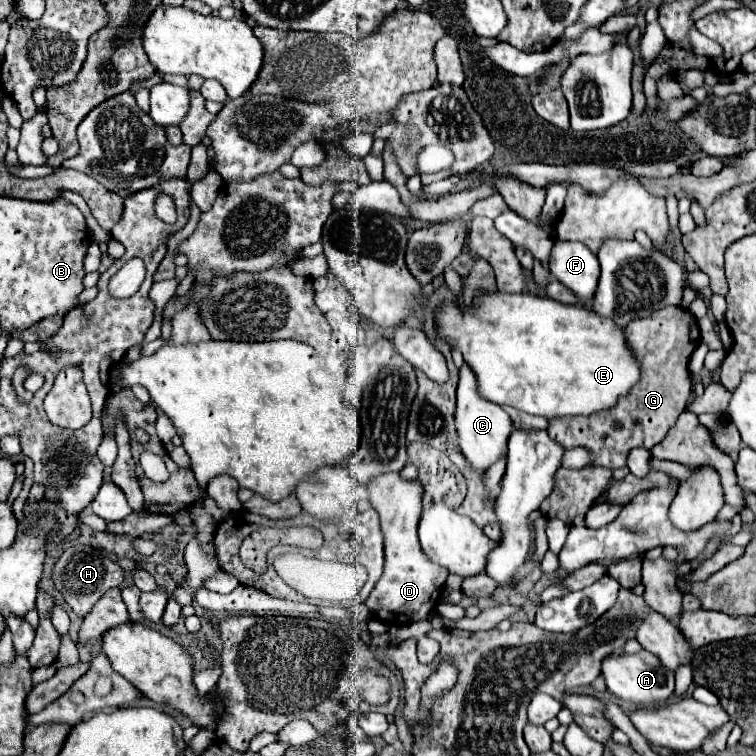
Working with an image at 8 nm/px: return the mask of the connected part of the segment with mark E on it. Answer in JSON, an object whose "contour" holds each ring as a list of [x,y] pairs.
{"contour":[[[496,290],[476,296],[468,308],[460,306],[456,300],[440,302],[434,310],[434,322],[440,340],[462,352],[464,362],[476,376],[480,396],[500,406],[514,406],[528,414],[560,418],[606,410],[614,406],[620,396],[628,394],[640,378],[638,360],[628,350],[622,328],[592,310],[560,304],[546,296],[530,292],[508,294]]]}

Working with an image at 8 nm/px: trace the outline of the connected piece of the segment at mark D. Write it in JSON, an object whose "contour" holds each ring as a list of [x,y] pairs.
{"contour":[[[384,474],[368,484],[368,500],[380,514],[384,534],[384,574],[364,604],[382,622],[406,624],[424,620],[436,608],[448,572],[444,572],[440,564],[432,564],[418,542],[416,526],[422,514],[422,486],[420,482],[406,482],[398,474]]]}

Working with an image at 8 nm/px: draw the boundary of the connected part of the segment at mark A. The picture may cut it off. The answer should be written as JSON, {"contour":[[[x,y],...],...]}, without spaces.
{"contour":[[[640,650],[640,660],[634,658],[636,654],[620,652],[620,654],[606,656],[602,660],[600,672],[606,680],[606,688],[626,702],[636,702],[636,704],[666,702],[674,694],[674,672],[664,668],[664,664],[660,664],[660,660],[652,656],[648,650]]]}

